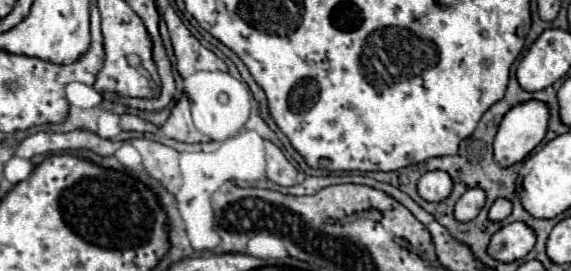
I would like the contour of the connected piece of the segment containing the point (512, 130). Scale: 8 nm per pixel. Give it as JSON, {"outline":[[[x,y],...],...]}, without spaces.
{"outline":[[[528,100],[504,114],[496,138],[494,158],[502,166],[512,166],[524,160],[546,136],[550,110],[546,102]]]}

